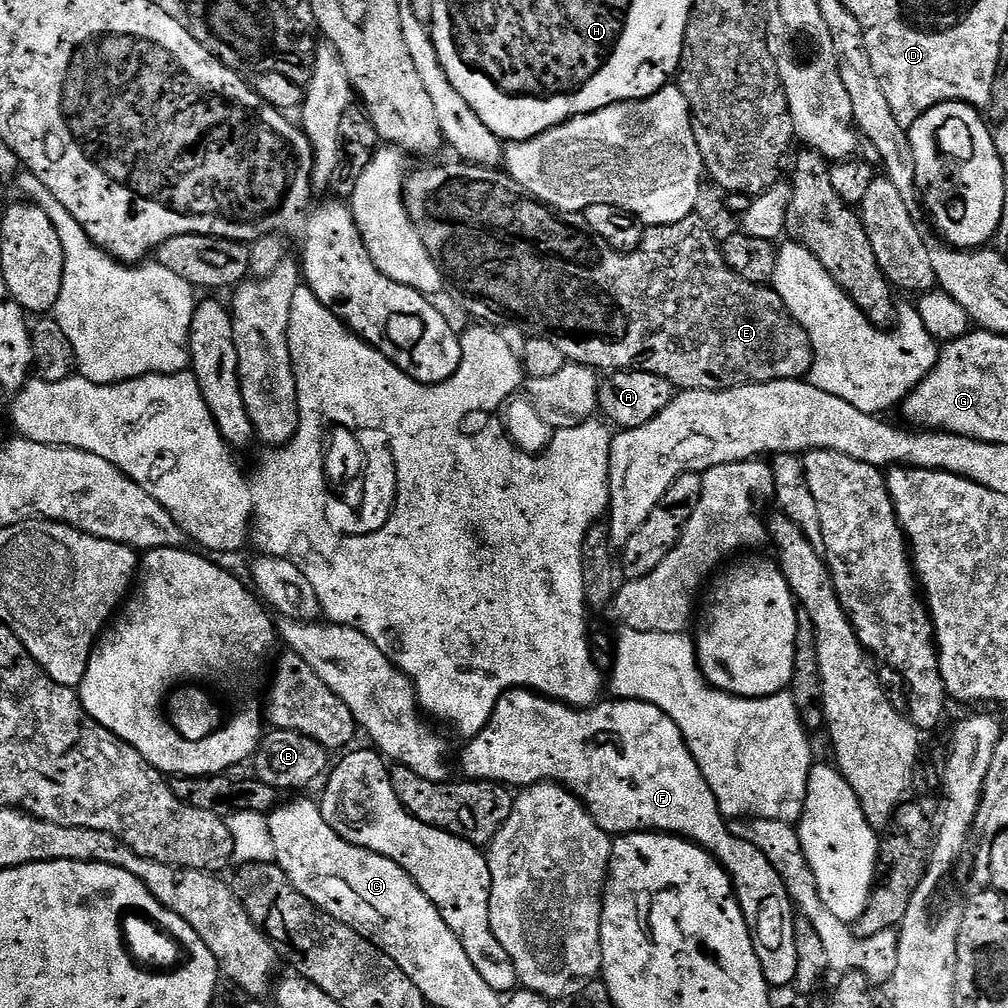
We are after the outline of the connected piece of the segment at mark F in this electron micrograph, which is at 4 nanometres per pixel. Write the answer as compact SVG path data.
M512 688L506 694L502 694L498 706L494 706L492 723L487 724L478 735L471 737L465 743L468 745L465 746L464 753L460 756L460 768L464 771L463 775L470 780L493 780L494 783L505 786L513 786L512 784L527 786L545 782L560 784L574 793L587 806L588 813L594 818L594 822L598 822L598 826L602 826L602 830L606 830L613 837L626 836L630 832L667 832L683 836L684 839L697 844L699 848L706 849L722 865L724 871L728 873L728 877L732 879L732 887L736 889L736 901L740 903L740 909L746 918L746 926L752 935L754 950L758 954L758 962L762 966L762 974L766 978L766 982L771 987L795 985L798 974L798 946L794 942L797 913L794 911L792 899L778 874L778 870L774 870L774 866L770 866L766 854L762 854L762 850L758 850L758 846L750 846L750 842L742 842L742 838L733 834L729 821L721 812L718 802L714 798L714 790L708 785L706 778L702 778L702 770L698 770L698 762L694 762L678 726L674 726L674 718L670 718L665 712L658 710L658 706L650 706L650 702L617 700L615 698L606 700L593 704L591 708L572 708L568 704L561 704L558 700L550 700L547 696L540 695L539 692L533 692L527 688Z

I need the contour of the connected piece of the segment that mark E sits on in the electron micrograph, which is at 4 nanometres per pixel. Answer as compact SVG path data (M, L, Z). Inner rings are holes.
M455 162L444 164L441 168L424 168L421 172L413 171L406 180L404 205L408 216L412 219L415 235L420 235L419 243L425 252L436 261L442 269L443 275L448 276L468 296L476 296L468 304L468 312L477 316L480 322L496 322L517 324L522 331L528 332L529 337L544 336L558 350L562 350L565 361L574 364L585 364L588 368L597 370L632 370L658 374L669 380L680 390L693 388L694 390L726 390L747 384L765 384L779 380L803 380L812 368L812 347L806 330L791 316L776 293L776 289L763 284L746 282L746 278L738 278L734 270L724 260L724 254L718 240L712 237L706 221L700 214L693 214L682 218L682 222L673 224L657 224L649 227L644 233L642 242L632 252L615 252L586 222L583 214L578 212L557 212L534 199L524 187L509 176L507 171L497 170L483 164Z

